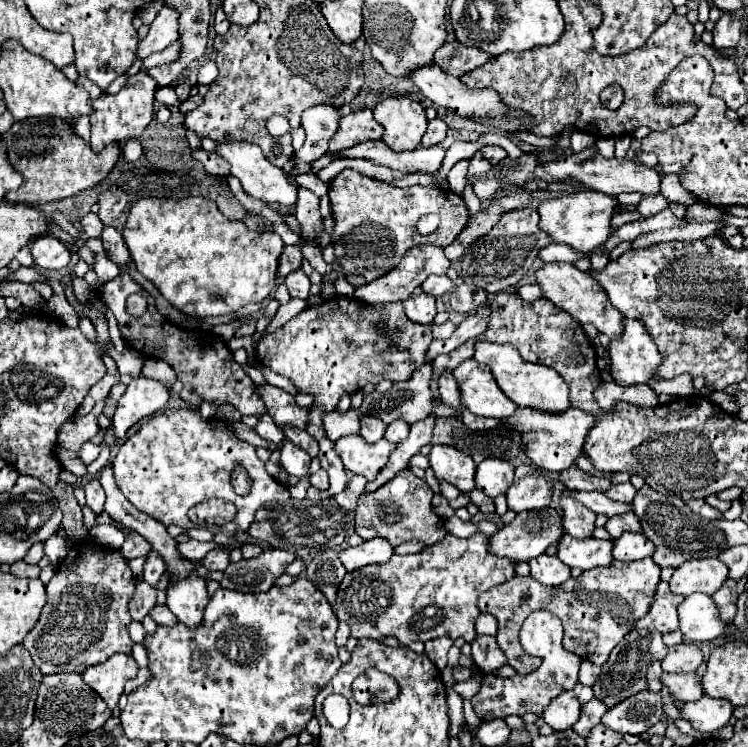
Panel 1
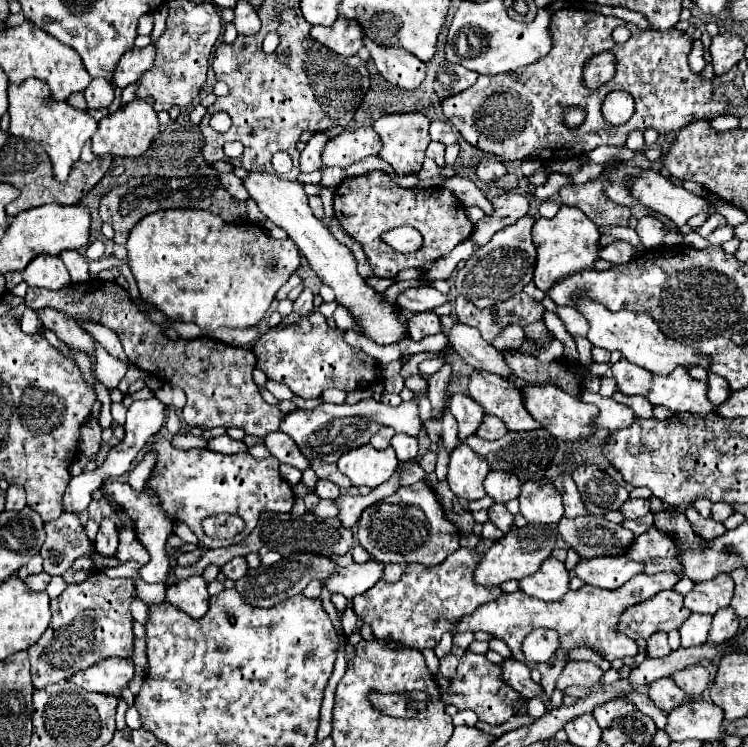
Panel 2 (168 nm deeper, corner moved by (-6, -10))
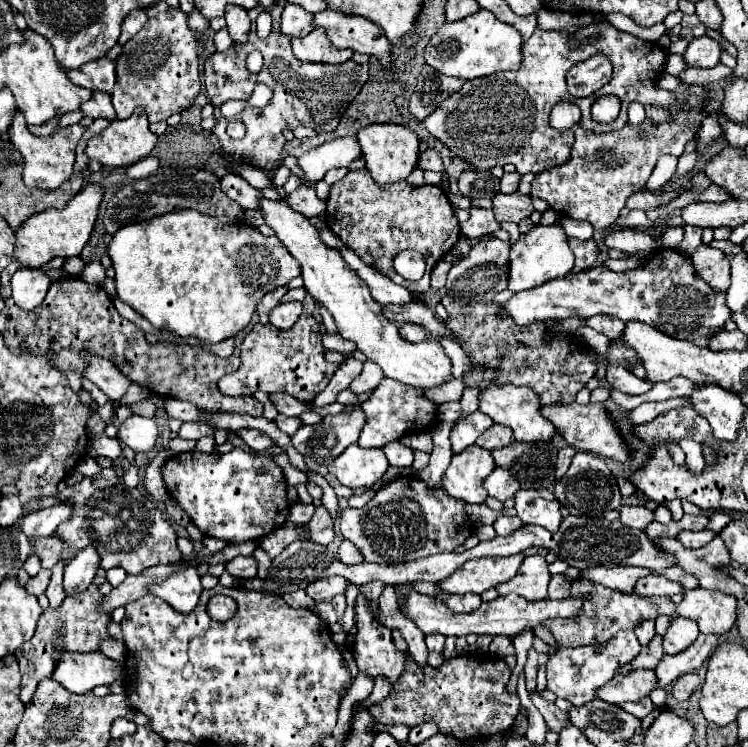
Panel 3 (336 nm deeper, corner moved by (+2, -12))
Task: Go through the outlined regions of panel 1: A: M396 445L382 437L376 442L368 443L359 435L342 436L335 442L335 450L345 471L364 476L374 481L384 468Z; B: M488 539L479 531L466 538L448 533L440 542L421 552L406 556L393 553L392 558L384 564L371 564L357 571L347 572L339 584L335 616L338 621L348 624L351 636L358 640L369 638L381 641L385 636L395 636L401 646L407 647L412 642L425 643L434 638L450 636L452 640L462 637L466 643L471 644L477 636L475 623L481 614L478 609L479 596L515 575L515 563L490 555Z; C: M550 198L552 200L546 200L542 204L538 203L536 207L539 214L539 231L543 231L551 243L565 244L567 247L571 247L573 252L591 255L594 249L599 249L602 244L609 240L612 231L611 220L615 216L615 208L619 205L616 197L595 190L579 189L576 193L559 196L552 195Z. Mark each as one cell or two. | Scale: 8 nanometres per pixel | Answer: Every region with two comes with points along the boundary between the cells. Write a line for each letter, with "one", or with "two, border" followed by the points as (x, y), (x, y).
A: one
B: one
C: one

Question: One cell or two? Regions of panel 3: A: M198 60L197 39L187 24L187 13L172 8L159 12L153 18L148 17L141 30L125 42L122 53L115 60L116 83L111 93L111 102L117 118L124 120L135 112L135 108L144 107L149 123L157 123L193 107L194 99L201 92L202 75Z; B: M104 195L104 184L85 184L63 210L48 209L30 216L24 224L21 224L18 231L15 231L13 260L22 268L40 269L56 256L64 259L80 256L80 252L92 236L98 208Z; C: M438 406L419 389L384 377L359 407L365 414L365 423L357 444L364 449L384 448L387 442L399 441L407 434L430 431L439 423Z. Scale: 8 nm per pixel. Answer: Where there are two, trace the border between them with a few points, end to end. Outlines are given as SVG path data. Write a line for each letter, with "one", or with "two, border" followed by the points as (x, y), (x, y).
A: one
B: one
C: one

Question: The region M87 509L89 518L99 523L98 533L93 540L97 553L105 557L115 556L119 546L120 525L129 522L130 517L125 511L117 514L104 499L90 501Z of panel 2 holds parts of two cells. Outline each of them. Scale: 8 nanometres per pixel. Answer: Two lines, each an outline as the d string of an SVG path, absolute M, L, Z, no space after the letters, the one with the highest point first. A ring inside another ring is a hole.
M101 499L98 501L90 501L90 505L87 508L89 518L96 523L101 521L101 518L109 518L109 521L116 523L116 529L120 529L122 522L129 522L130 517L123 511L121 514L117 514L116 511L111 508L108 501Z
M101 518L99 530L94 541L97 553L105 557L115 556L119 546L119 529L109 518Z

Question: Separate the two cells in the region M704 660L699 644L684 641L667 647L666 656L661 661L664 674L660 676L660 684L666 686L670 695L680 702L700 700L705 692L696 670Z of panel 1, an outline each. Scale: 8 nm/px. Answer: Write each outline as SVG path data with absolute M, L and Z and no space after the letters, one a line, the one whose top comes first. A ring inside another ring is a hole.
M684 641L681 644L667 647L667 653L661 662L666 673L693 675L698 666L706 660L699 644Z
M663 673L660 676L660 684L666 686L670 695L674 696L676 700L683 703L696 701L705 694L696 673L693 675Z

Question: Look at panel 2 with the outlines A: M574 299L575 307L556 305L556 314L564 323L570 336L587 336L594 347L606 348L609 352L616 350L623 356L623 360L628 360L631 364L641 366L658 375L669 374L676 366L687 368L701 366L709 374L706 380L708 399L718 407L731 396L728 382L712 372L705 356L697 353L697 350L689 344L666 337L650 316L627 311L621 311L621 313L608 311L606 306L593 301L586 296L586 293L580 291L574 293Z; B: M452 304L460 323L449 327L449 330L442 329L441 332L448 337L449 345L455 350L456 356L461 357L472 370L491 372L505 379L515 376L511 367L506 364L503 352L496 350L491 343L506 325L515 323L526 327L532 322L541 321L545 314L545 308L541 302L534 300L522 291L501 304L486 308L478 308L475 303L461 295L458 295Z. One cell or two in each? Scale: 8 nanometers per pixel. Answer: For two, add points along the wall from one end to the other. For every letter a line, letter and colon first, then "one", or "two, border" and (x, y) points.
A: two, border (575, 307), (587, 321), (587, 335)
B: two, border (460, 323), (475, 327), (480, 335), (490, 343)

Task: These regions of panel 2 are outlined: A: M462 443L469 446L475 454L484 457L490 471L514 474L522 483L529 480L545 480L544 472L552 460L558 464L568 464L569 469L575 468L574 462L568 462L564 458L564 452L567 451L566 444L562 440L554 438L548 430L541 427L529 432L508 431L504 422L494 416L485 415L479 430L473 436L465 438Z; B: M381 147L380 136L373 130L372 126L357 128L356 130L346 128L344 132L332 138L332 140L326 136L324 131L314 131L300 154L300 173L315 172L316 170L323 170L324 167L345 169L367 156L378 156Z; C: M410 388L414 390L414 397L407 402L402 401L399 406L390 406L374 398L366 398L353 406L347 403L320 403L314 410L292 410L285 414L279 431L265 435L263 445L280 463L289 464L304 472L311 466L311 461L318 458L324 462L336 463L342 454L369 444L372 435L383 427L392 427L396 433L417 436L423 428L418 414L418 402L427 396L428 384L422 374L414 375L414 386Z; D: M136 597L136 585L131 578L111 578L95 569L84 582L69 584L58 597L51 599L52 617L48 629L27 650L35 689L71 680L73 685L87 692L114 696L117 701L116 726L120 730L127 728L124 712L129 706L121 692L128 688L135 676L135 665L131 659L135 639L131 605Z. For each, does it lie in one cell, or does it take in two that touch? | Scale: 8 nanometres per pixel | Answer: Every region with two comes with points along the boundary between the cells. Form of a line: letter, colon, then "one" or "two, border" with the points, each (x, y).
A: two, border (509, 431), (502, 437), (491, 440), (479, 437), (474, 433)
B: two, border (331, 140), (321, 150), (320, 157), (324, 166)
C: two, border (279, 431), (283, 431), (290, 437), (299, 451), (310, 461)
D: two, border (130, 658), (105, 657), (83, 670), (78, 670), (71, 679)

